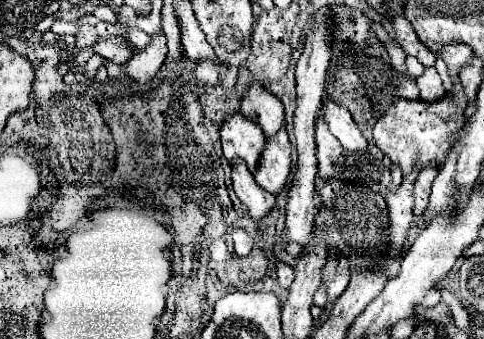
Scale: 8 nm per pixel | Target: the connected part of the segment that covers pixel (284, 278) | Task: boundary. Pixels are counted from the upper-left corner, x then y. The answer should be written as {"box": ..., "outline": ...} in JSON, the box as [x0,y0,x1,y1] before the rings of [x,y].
{"box":[276,263,294,289],"outline":[[[280,263],[276,273],[278,273],[278,285],[282,289],[290,289],[290,285],[294,281],[294,269],[290,265],[286,265],[286,263]]]}

